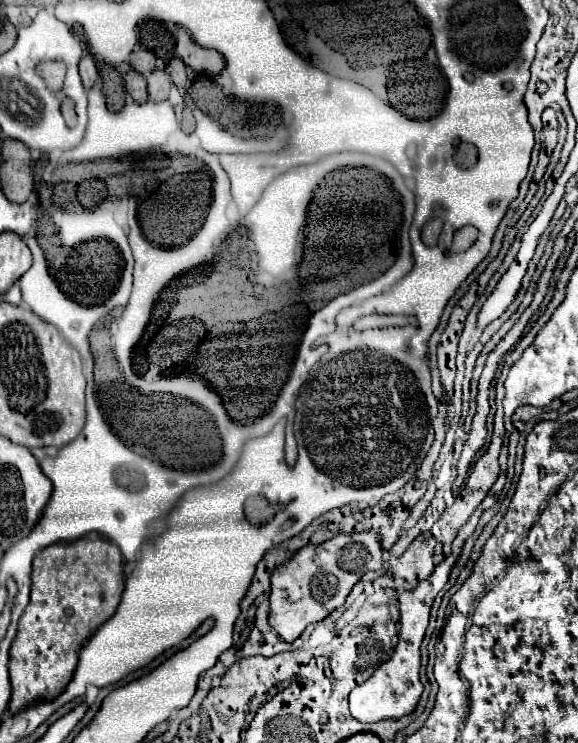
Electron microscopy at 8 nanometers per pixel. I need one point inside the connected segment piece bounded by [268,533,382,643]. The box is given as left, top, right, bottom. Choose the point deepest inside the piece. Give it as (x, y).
(312, 583)

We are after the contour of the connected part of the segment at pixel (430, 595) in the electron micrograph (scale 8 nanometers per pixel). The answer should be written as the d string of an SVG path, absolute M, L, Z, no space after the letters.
M472 515L470 521L466 521L466 525L462 527L462 531L458 531L454 543L452 543L452 553L448 559L444 559L442 563L436 565L434 573L418 583L412 591L404 591L398 599L398 609L400 609L400 641L392 653L392 657L382 663L376 673L362 685L358 685L356 689L352 689L350 693L350 713L354 719L362 721L362 723L376 723L382 719L400 719L402 715L408 715L414 711L420 695L422 695L422 683L418 677L420 671L420 643L424 639L424 631L428 627L428 619L430 619L430 605L434 601L434 597L438 595L438 591L446 585L448 575L452 565L456 563L460 549L464 545L464 541L474 533L476 525L478 525L480 515Z

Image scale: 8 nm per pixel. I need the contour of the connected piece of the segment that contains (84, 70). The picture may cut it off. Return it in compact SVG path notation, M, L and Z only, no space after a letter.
M84 55L82 61L80 61L80 75L82 75L82 83L86 89L92 87L92 83L96 81L96 63L94 63L94 57L92 55Z

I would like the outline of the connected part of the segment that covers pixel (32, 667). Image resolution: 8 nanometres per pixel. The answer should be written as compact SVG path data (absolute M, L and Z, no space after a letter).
M88 533L72 543L50 545L34 559L30 603L20 617L18 635L10 649L12 699L8 707L12 713L18 713L34 701L52 699L66 687L78 665L78 651L82 643L86 643L94 631L114 615L124 591L124 579L124 557L120 547L104 539L100 533Z

